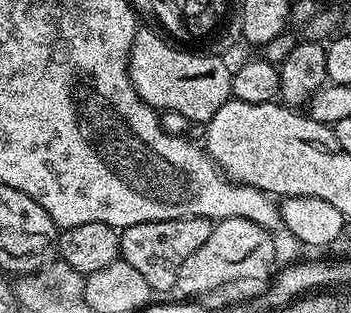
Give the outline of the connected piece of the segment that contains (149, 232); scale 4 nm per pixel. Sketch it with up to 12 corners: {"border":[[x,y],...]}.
{"border":[[209,219],[121,228],[121,262],[170,291],[214,228]]}

